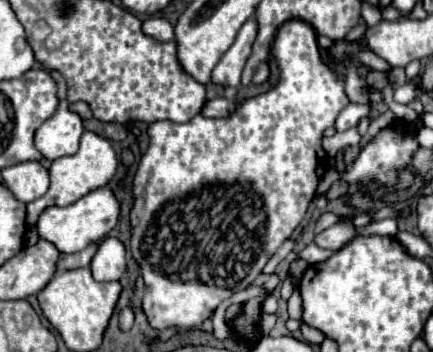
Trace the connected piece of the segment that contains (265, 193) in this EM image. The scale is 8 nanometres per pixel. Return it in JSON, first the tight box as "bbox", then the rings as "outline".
{"bbox":[130,21,348,329],"outline":[[[288,21],[278,29],[278,35],[272,45],[272,59],[280,71],[280,83],[270,89],[264,95],[258,95],[254,99],[246,99],[238,111],[234,111],[230,117],[224,119],[208,119],[204,115],[192,117],[188,123],[172,123],[172,121],[156,121],[148,125],[148,137],[150,145],[146,153],[140,159],[140,165],[134,175],[134,205],[130,211],[130,227],[132,227],[132,255],[136,263],[140,265],[142,279],[144,279],[144,299],[142,309],[146,313],[146,319],[150,327],[154,329],[168,329],[168,327],[180,327],[180,329],[198,329],[206,319],[212,317],[214,309],[228,297],[234,295],[236,285],[238,291],[252,285],[252,281],[262,273],[268,259],[278,251],[278,247],[290,239],[294,229],[304,219],[308,205],[316,193],[316,187],[326,173],[326,153],[320,145],[320,137],[324,129],[334,125],[336,115],[348,105],[348,97],[344,95],[344,81],[340,81],[330,67],[322,61],[318,43],[316,43],[316,31],[304,23],[304,21]]]}

